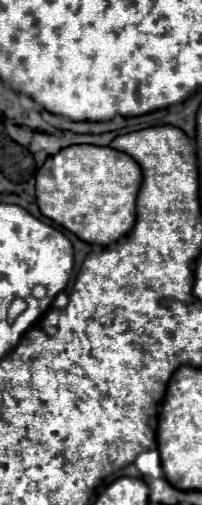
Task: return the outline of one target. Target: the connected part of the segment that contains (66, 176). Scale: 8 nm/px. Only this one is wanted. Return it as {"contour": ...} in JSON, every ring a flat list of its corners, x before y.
{"contour":[[68,146,38,170,36,202,40,212,88,244,108,246,126,236,136,222,136,196,142,168,124,152,100,146]]}

